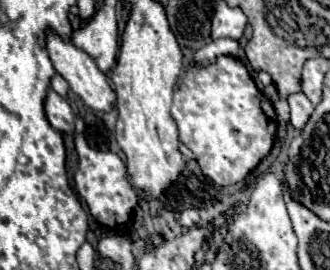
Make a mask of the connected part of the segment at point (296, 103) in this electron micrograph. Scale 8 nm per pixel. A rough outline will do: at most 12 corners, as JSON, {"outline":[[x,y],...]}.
{"outline":[[300,92],[288,98],[290,124],[302,130],[314,106]]}

